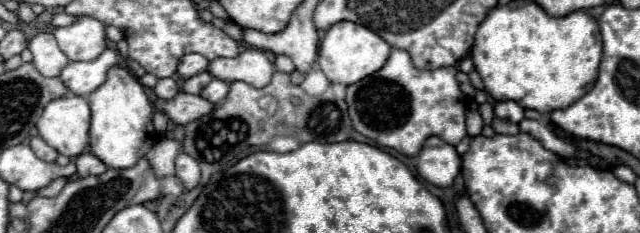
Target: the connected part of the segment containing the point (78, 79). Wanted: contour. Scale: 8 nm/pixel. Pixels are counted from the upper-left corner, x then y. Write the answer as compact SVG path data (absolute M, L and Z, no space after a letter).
M107 48L97 60L93 62L69 62L63 72L59 74L61 82L67 86L69 92L77 96L87 96L97 90L105 78L107 70L119 62L119 54L115 48Z

